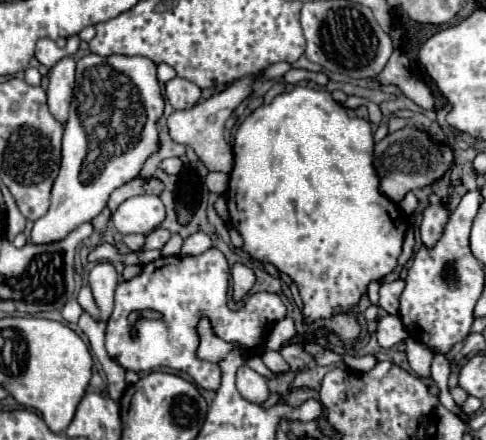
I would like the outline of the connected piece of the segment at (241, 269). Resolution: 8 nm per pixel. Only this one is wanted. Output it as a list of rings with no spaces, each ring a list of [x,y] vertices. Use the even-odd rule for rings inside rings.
[[[235,264],[231,268],[231,276],[233,276],[233,300],[241,302],[243,296],[251,290],[251,286],[255,282],[255,274],[251,268],[247,268],[243,264]]]

